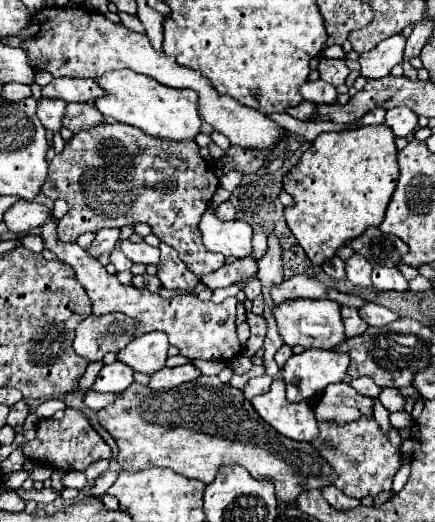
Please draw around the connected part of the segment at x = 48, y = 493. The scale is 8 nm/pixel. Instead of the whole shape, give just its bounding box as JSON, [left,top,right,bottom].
[16,488,60,504]

